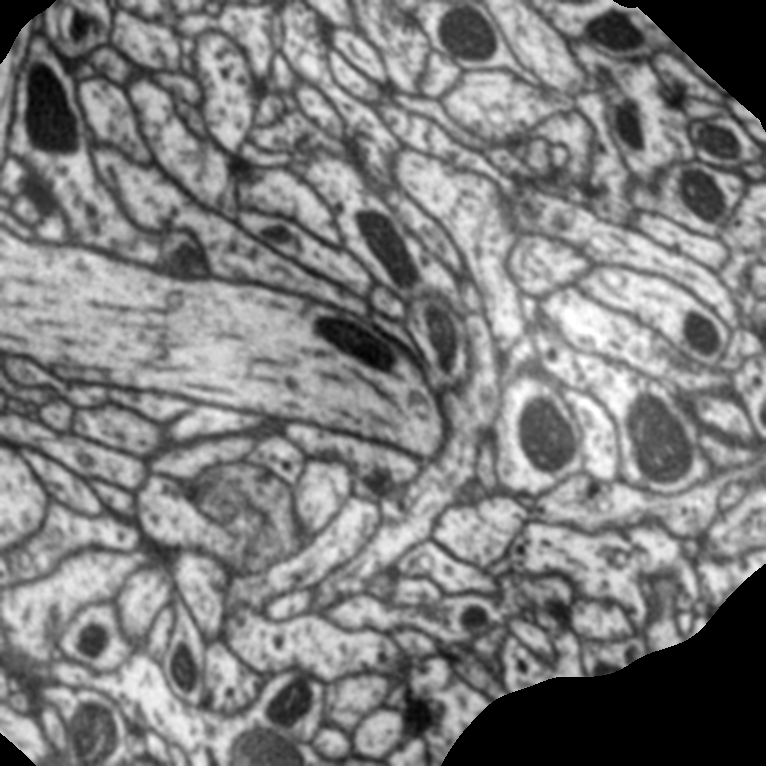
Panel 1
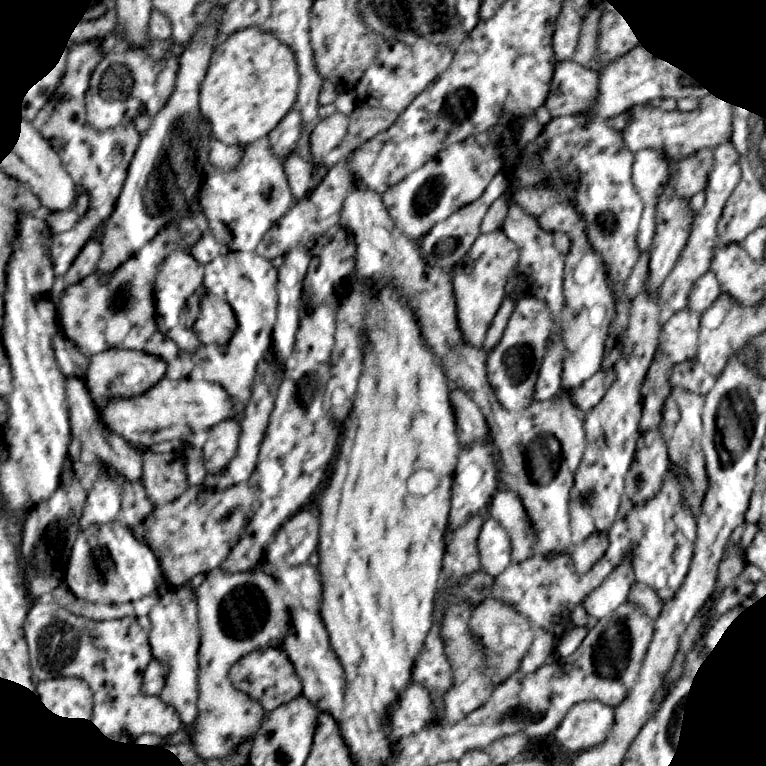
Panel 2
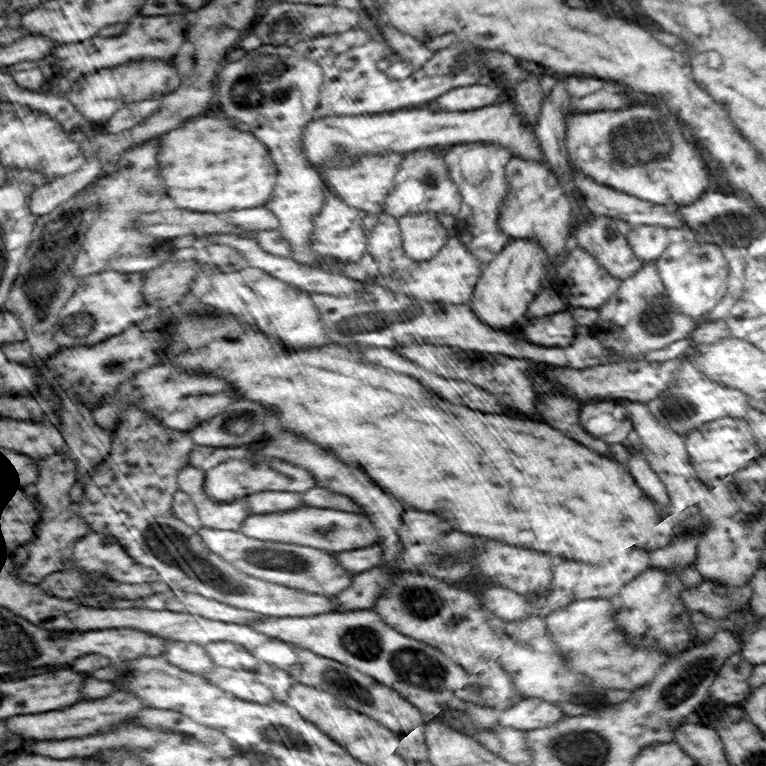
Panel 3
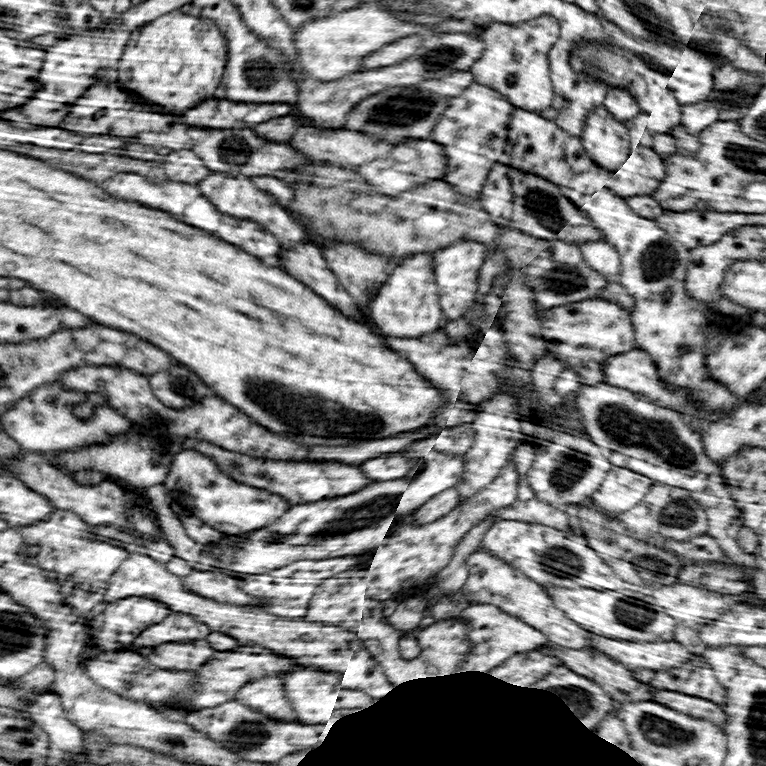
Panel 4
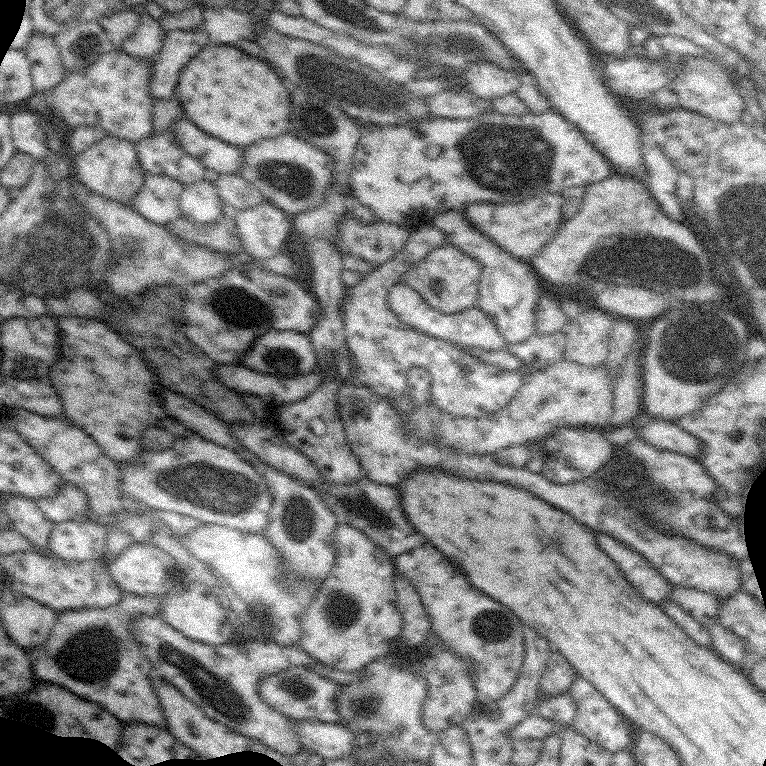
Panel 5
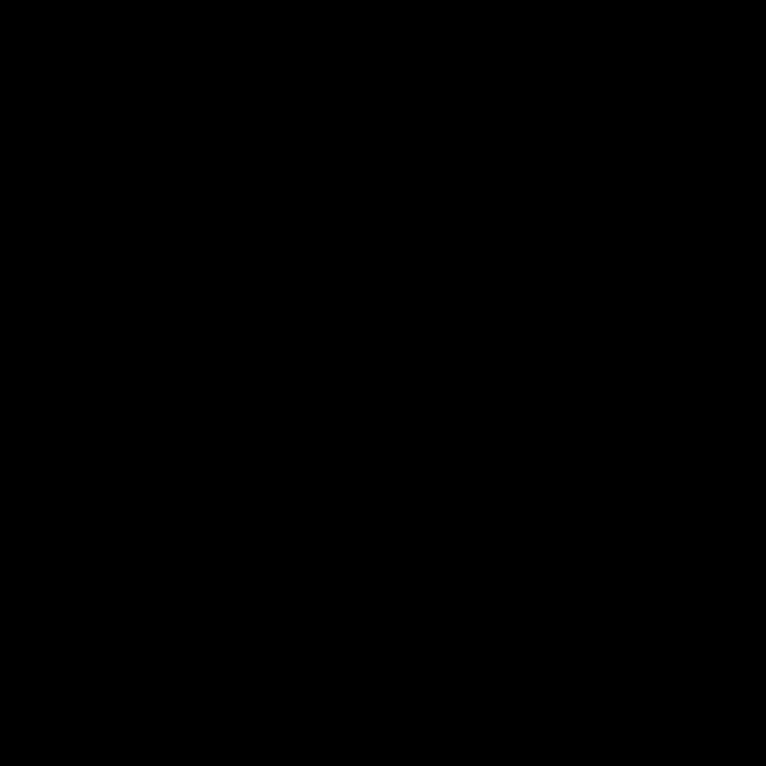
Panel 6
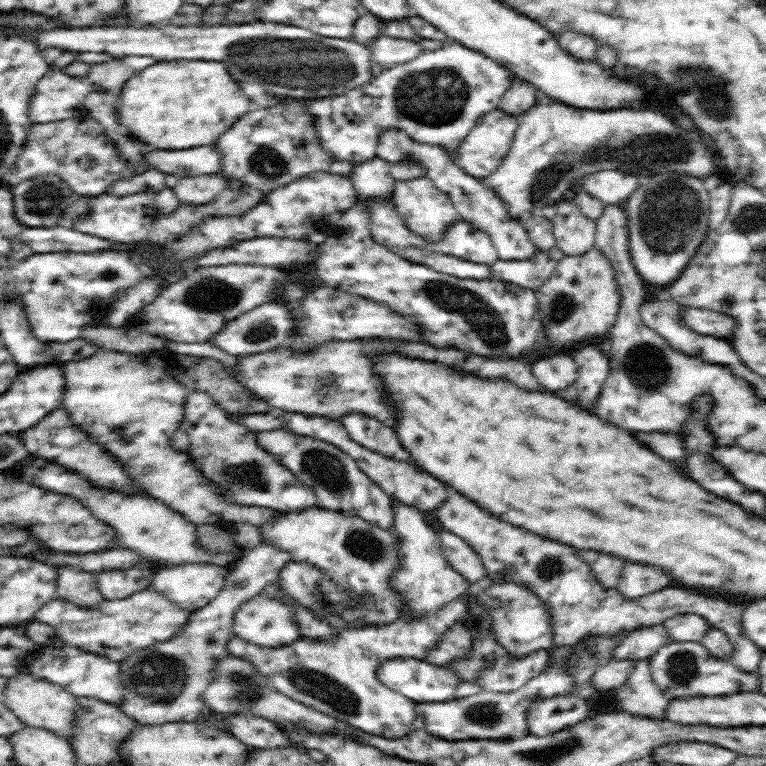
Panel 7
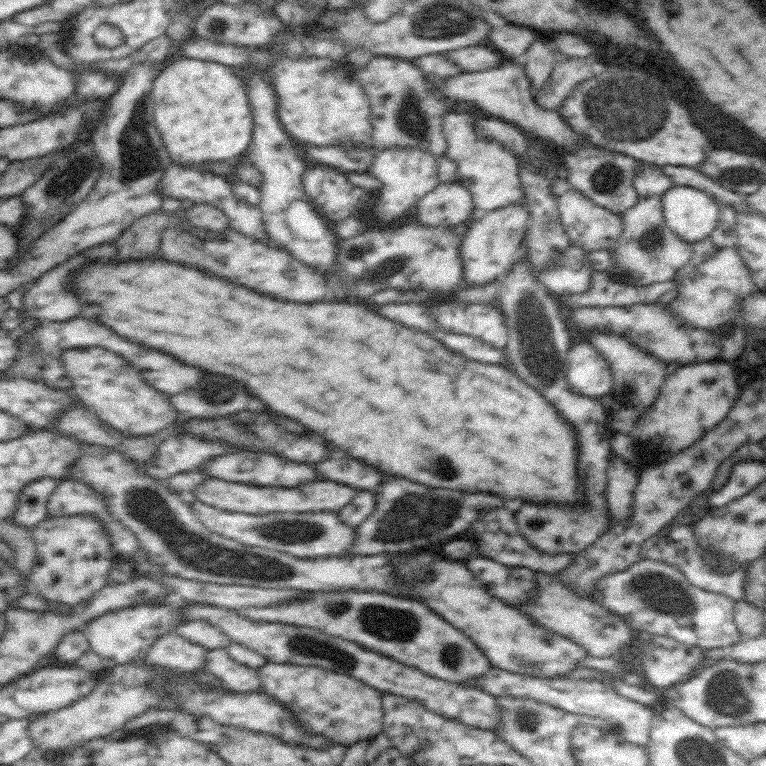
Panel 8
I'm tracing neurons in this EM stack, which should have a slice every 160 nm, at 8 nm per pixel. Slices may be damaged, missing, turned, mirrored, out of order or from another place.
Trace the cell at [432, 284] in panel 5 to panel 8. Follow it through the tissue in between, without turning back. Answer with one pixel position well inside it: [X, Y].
[407, 173]

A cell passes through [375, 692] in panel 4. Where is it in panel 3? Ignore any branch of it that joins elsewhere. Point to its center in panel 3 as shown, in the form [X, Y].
[378, 748]

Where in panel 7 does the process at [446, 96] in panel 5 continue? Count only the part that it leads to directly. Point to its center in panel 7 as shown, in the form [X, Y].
[384, 50]

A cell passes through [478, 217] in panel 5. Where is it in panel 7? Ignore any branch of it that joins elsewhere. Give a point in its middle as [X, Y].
[489, 143]

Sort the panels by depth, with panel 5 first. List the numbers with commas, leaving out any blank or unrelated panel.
5, 7, 2, 3, 8, 1, 4

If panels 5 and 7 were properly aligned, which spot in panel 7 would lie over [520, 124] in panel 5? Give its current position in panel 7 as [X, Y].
[428, 64]

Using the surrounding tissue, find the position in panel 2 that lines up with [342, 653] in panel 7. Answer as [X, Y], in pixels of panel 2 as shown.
[651, 491]

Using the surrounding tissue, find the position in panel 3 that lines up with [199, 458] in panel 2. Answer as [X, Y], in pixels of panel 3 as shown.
[556, 313]

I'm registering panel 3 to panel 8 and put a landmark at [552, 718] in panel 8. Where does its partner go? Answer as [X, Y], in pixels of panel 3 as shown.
[620, 745]

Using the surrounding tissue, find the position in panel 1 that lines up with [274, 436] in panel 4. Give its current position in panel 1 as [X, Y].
[280, 285]

